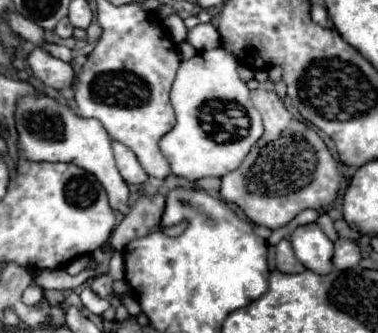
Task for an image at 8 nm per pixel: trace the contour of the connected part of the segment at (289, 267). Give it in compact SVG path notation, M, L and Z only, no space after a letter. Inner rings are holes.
M281 239L275 245L275 261L277 261L277 269L281 273L303 273L305 271L305 267L297 261L297 257L291 249L291 243L287 239Z

